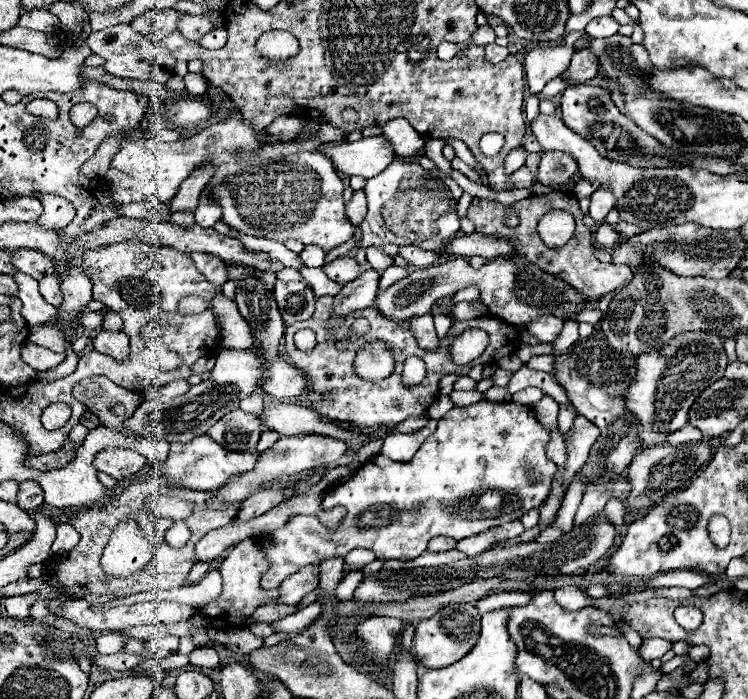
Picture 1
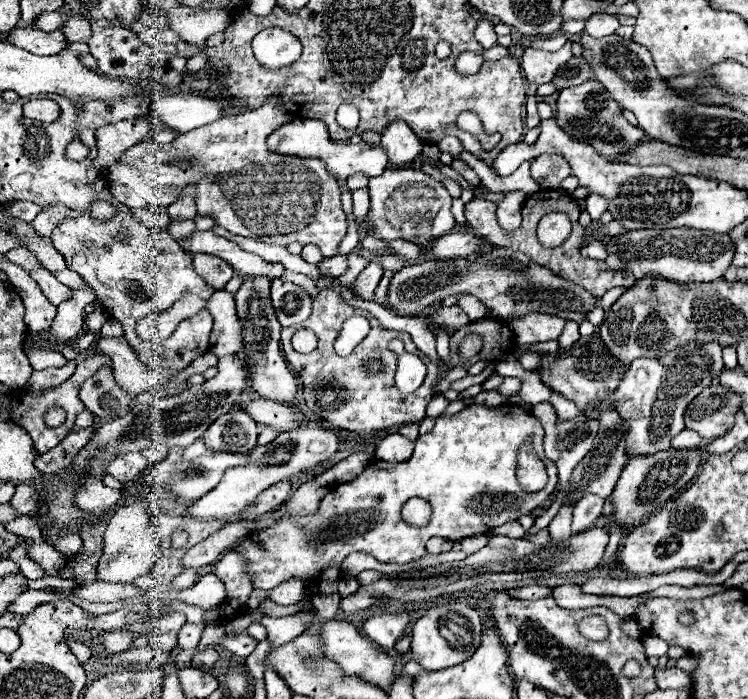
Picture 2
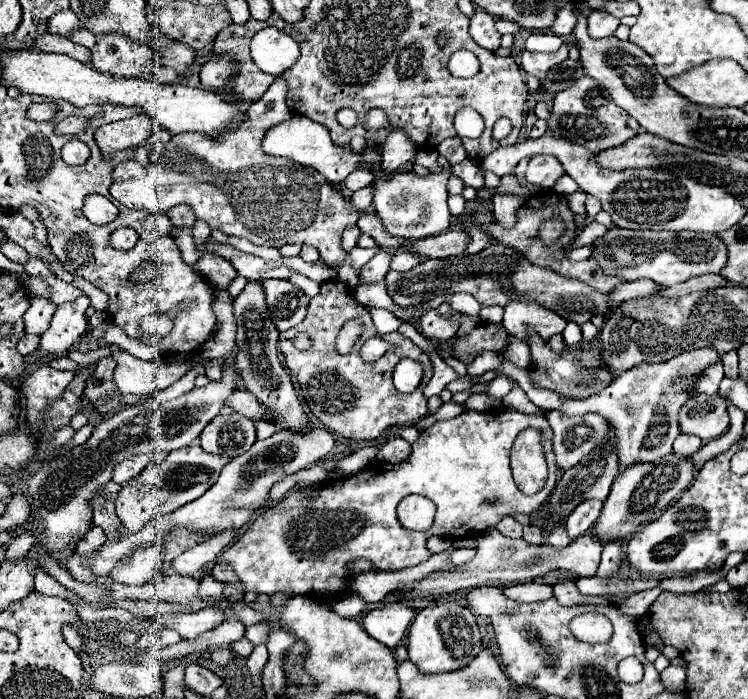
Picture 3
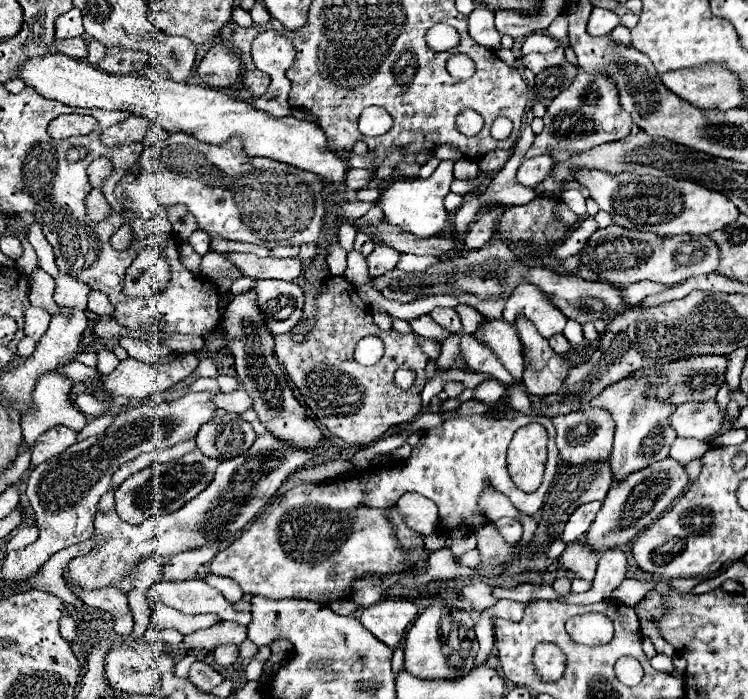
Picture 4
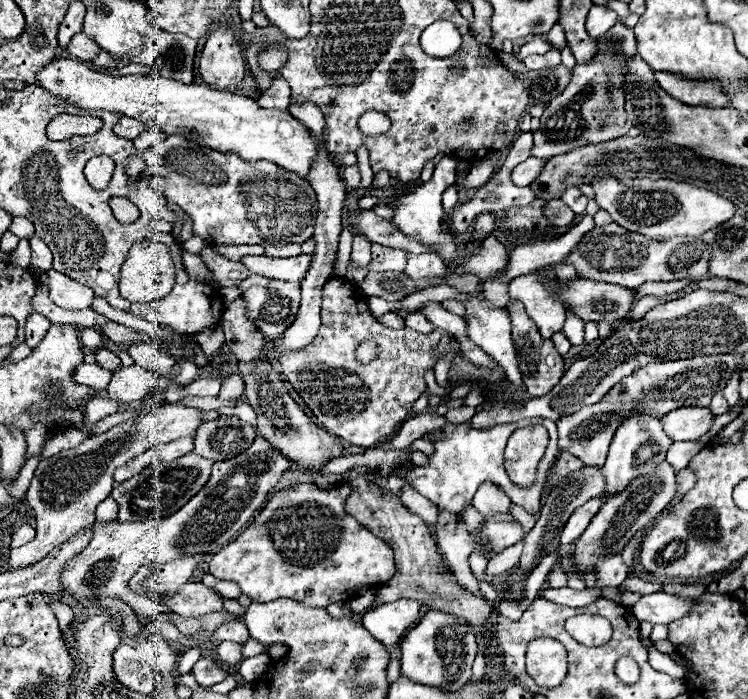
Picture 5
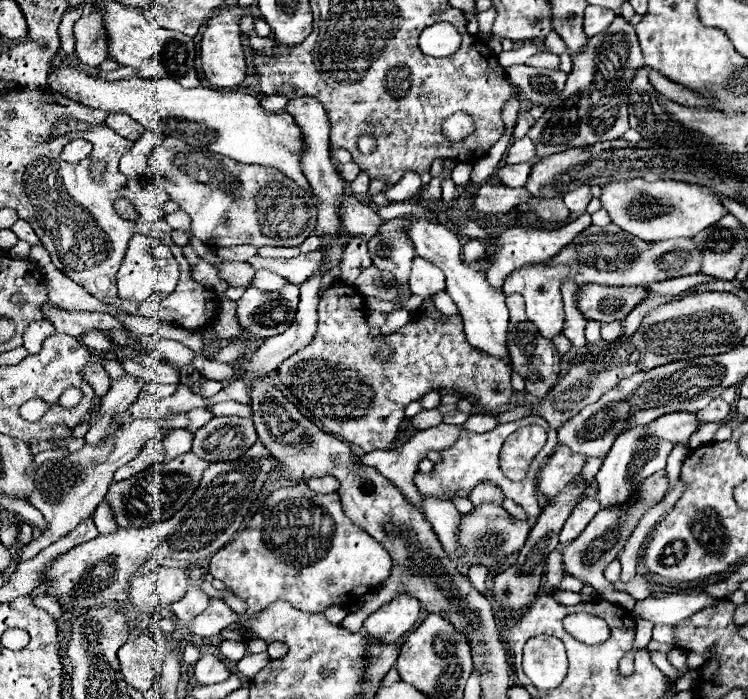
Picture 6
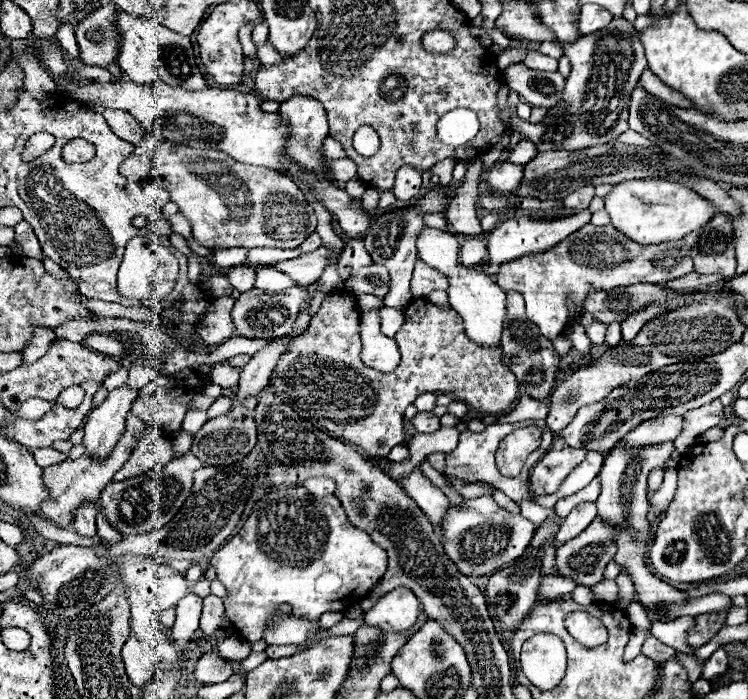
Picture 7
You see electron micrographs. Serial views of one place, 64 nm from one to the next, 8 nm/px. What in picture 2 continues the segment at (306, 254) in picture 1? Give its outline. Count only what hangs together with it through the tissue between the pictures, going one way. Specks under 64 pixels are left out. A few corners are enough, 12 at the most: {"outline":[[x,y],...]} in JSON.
{"outline":[[306,244],[300,254],[308,264],[320,266],[320,248]]}

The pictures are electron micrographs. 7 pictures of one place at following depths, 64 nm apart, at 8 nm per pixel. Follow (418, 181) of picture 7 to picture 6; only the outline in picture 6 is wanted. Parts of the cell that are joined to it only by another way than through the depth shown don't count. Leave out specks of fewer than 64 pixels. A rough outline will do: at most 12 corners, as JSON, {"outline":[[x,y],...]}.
{"outline":[[406,172],[386,188],[390,202],[406,202],[420,192],[420,174]]}

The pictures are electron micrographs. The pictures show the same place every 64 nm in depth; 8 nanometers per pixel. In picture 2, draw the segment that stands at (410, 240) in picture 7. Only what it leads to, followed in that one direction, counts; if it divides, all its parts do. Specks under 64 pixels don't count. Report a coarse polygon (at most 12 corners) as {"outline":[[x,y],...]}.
{"outline":[[378,264],[358,274],[348,288],[352,298],[370,302],[384,270]]}

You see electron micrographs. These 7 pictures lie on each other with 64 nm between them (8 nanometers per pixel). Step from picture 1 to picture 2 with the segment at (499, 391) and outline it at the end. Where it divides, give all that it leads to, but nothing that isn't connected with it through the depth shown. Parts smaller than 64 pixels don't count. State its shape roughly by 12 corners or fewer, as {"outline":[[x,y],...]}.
{"outline":[[498,390],[480,392],[474,404],[500,406],[506,404],[508,396]]}

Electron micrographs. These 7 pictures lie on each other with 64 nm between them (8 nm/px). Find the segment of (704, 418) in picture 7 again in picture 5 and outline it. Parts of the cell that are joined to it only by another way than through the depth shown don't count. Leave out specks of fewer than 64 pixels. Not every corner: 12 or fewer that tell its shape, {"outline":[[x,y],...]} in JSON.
{"outline":[[716,392],[710,402],[714,414],[730,412],[724,392]]}

